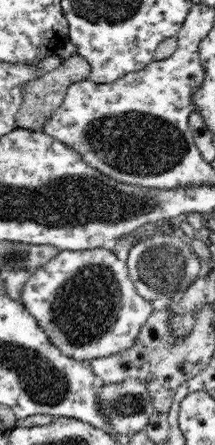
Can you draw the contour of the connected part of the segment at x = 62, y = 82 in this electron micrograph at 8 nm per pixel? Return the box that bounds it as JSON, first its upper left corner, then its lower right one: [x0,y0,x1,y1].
[16,53,91,131]

